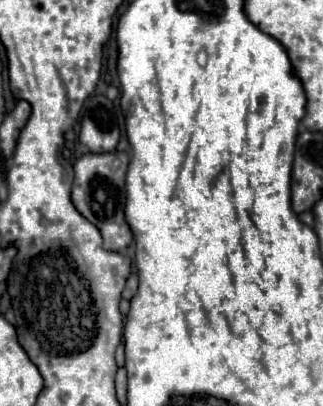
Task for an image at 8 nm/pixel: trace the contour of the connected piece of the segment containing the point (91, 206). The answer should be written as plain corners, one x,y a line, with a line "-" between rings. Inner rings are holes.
85,153
75,165
75,181
71,191
71,201
75,209
91,221
103,235
103,247
107,251
125,251
127,245
133,241
133,235
129,231
129,225
125,223
123,209
125,209
125,173
127,173
129,157
127,153

